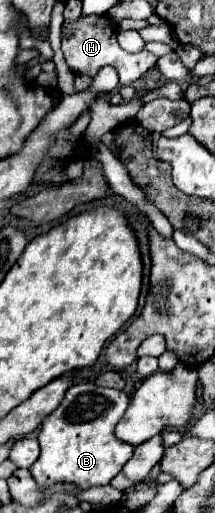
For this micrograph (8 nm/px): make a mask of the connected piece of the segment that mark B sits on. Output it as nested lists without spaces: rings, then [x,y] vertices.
[[[90,381],[72,385],[60,405],[44,419],[38,433],[42,453],[30,467],[38,489],[42,491],[56,483],[76,485],[80,491],[94,485],[108,485],[134,453],[132,445],[114,437],[114,425],[120,421],[122,411],[126,411],[128,401],[130,397],[124,391],[98,387]]]

